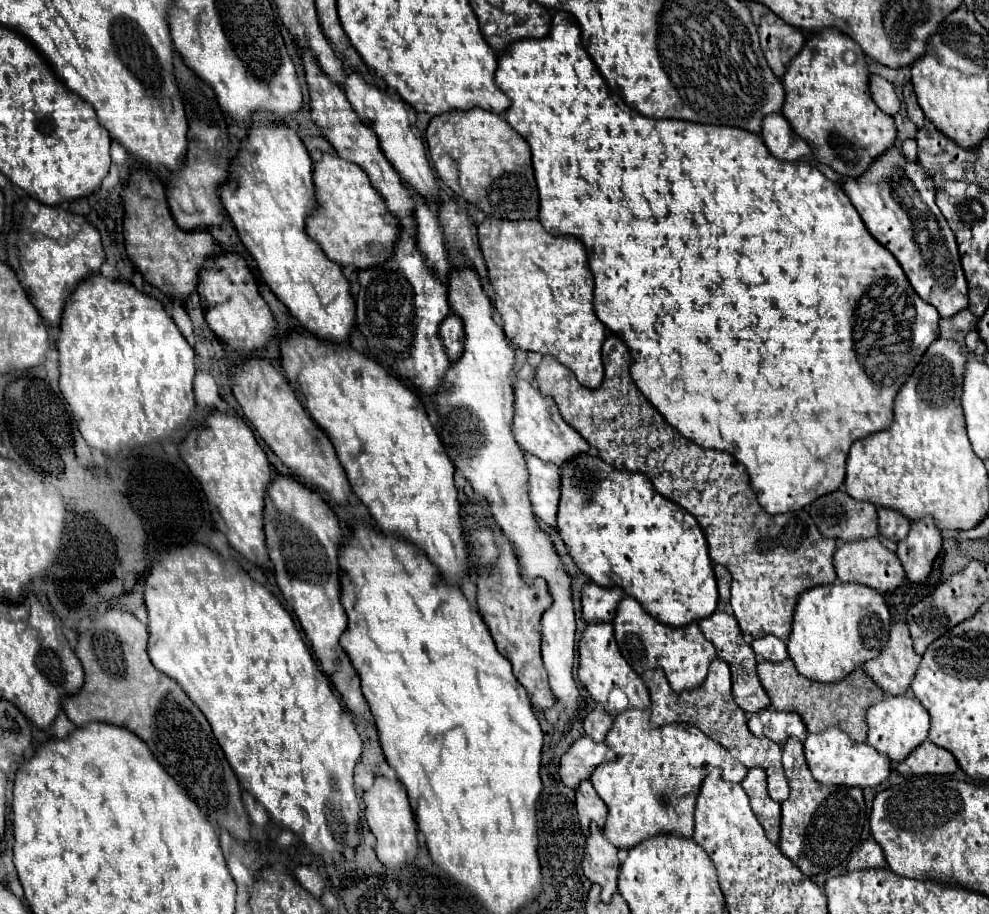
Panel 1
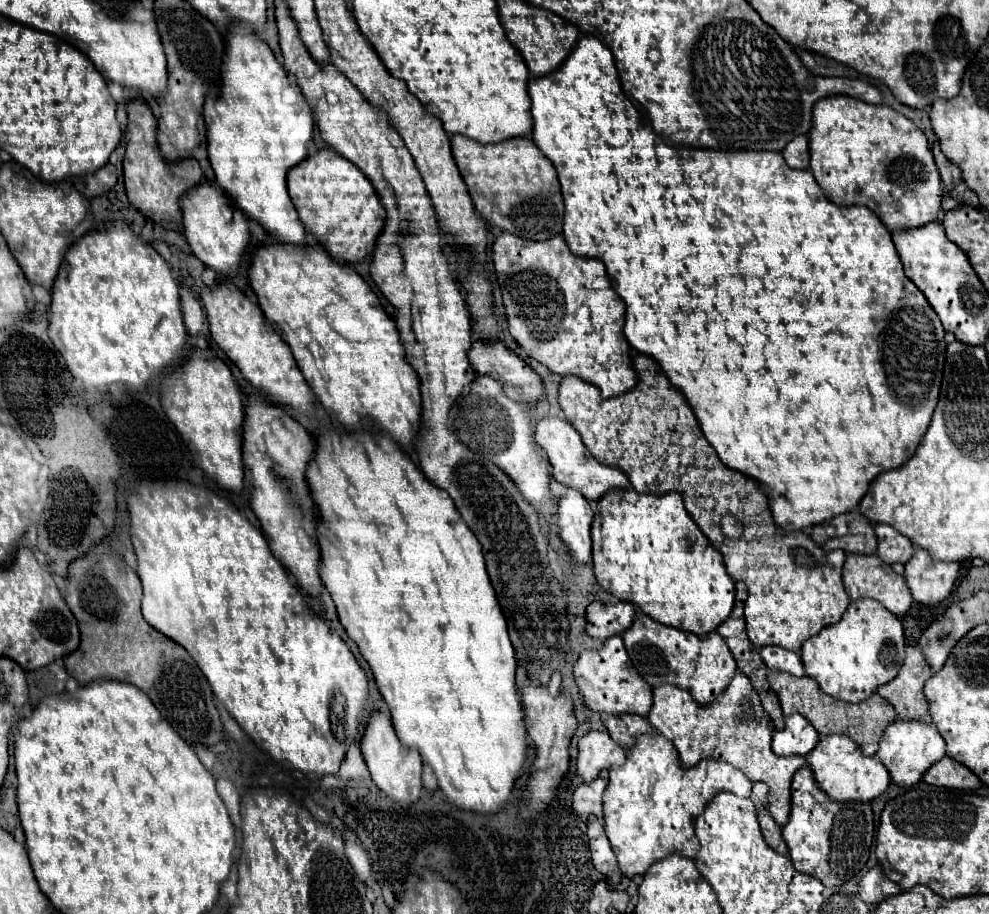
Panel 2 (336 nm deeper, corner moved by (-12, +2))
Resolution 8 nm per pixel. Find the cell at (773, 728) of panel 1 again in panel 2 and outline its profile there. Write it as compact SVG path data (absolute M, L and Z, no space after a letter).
M792 714L786 718L786 728L774 732L772 750L778 756L806 756L816 744L818 732L812 728L812 724L804 716Z

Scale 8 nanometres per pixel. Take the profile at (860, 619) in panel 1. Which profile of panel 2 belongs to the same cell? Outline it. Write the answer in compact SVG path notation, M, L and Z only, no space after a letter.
M864 598L850 602L836 624L806 640L800 656L806 674L814 678L826 694L846 702L862 702L872 696L878 686L888 684L898 676L904 662L904 648L906 644L900 620L880 602Z

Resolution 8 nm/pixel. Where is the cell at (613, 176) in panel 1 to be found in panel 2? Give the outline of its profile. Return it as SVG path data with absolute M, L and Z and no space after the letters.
M582 36L576 44L576 48L572 50L572 54L564 60L564 64L550 76L542 76L542 78L532 78L530 84L528 84L528 90L530 90L530 100L532 100L532 116L534 116L534 142L536 146L542 150L542 154L554 164L556 172L558 172L558 180L562 184L562 196L564 196L564 204L566 204L566 214L564 214L564 238L570 246L570 250L576 254L576 256L584 256L584 258L598 258L604 262L606 266L606 272L608 272L608 278L610 278L610 284L612 288L620 294L620 298L626 302L626 326L624 326L624 334L630 342L632 348L636 348L638 352L642 354L648 354L652 358L656 358L662 366L662 370L666 372L668 380L672 386L680 388L682 394L686 396L686 400L690 402L698 422L700 422L700 428L704 430L706 438L710 440L710 444L714 446L714 450L718 452L720 460L732 468L732 470L738 470L742 472L744 476L748 478L754 478L758 484L762 484L768 500L772 500L770 504L770 510L772 510L772 516L774 516L774 522L788 530L788 532L794 532L794 530L804 530L808 526L814 526L814 524L820 524L820 522L826 522L830 520L832 516L838 516L838 514L844 514L844 512L850 512L854 510L862 496L868 492L872 480L882 474L884 470L894 470L894 468L900 468L902 464L906 464L906 460L916 452L920 440L924 438L928 426L930 426L930 420L932 420L932 414L934 414L934 408L938 404L938 396L940 396L940 382L942 382L942 370L944 370L944 358L946 358L946 342L944 342L944 328L942 328L942 322L938 320L934 308L928 304L928 300L924 298L924 294L906 278L904 270L902 270L902 262L900 262L900 256L894 248L894 242L892 242L892 236L888 232L888 228L884 228L884 224L880 222L880 218L864 208L864 206L850 206L850 208L840 208L836 204L832 204L830 200L826 200L822 188L816 184L814 176L810 170L792 170L788 168L788 164L784 162L782 154L780 152L720 152L720 150L704 150L704 148L674 148L672 144L664 142L662 136L658 136L650 124L642 124L642 116L640 112L634 108L634 104L630 102L630 98L624 94L622 86L620 86L620 78L618 78L618 72L616 72L616 66L614 66L614 60L612 60L612 52L608 50L608 46L604 42L600 42L596 36Z

